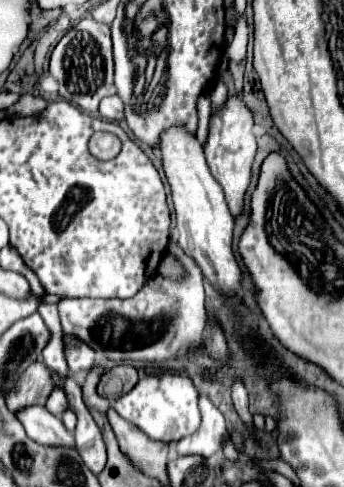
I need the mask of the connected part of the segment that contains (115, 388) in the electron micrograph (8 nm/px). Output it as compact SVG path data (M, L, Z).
M116 365L102 375L102 379L98 383L98 393L102 397L108 397L108 399L118 399L120 395L128 393L134 387L136 379L138 379L136 367Z

